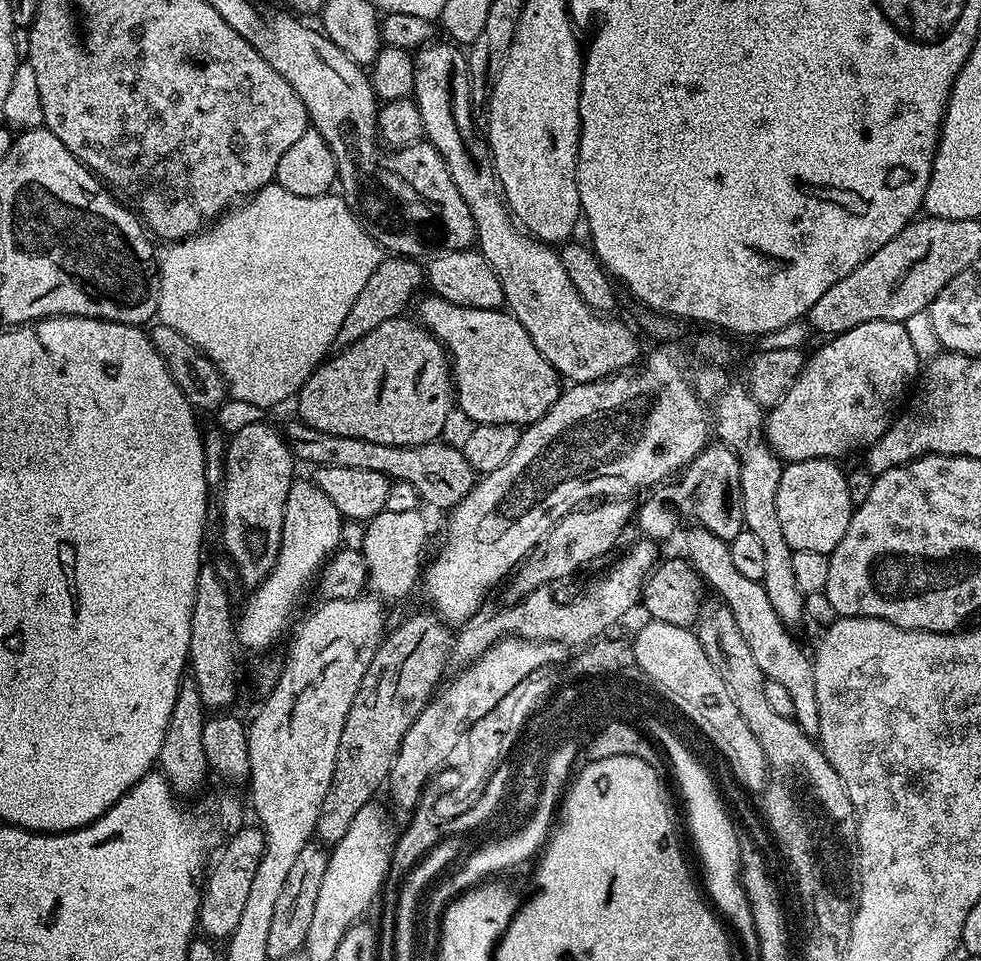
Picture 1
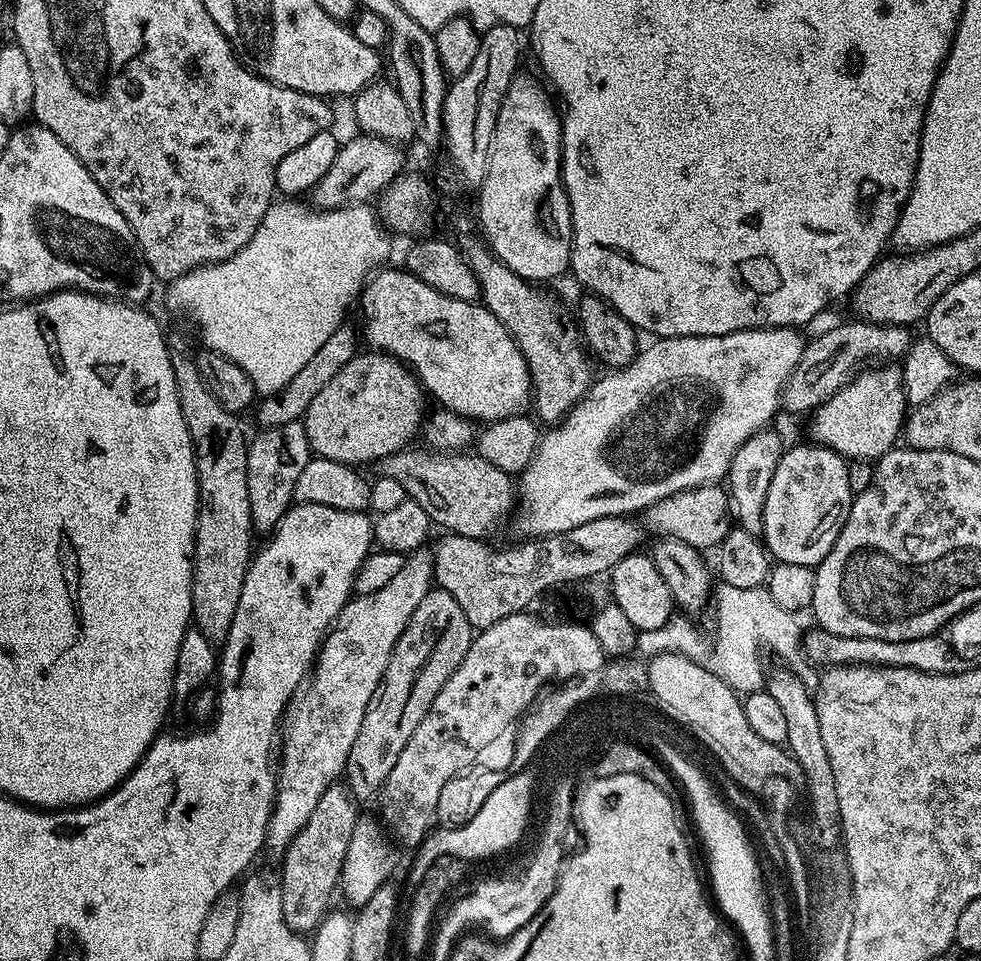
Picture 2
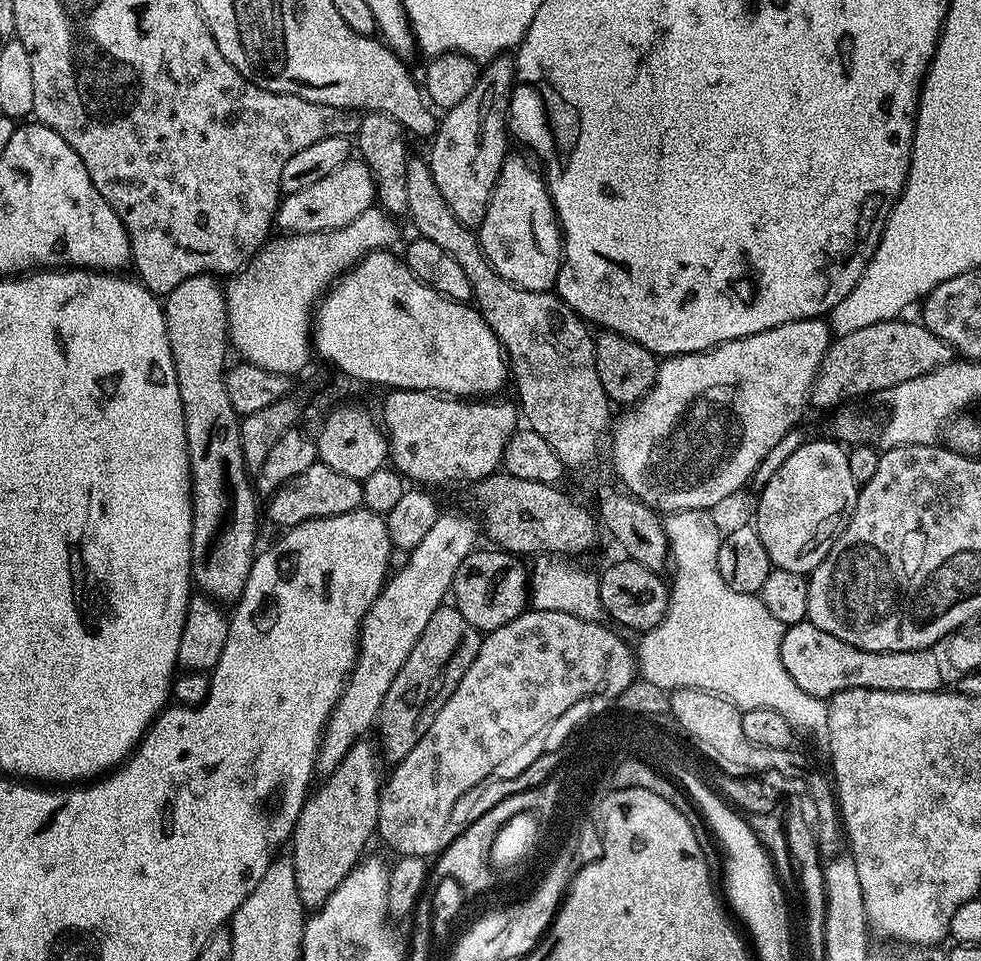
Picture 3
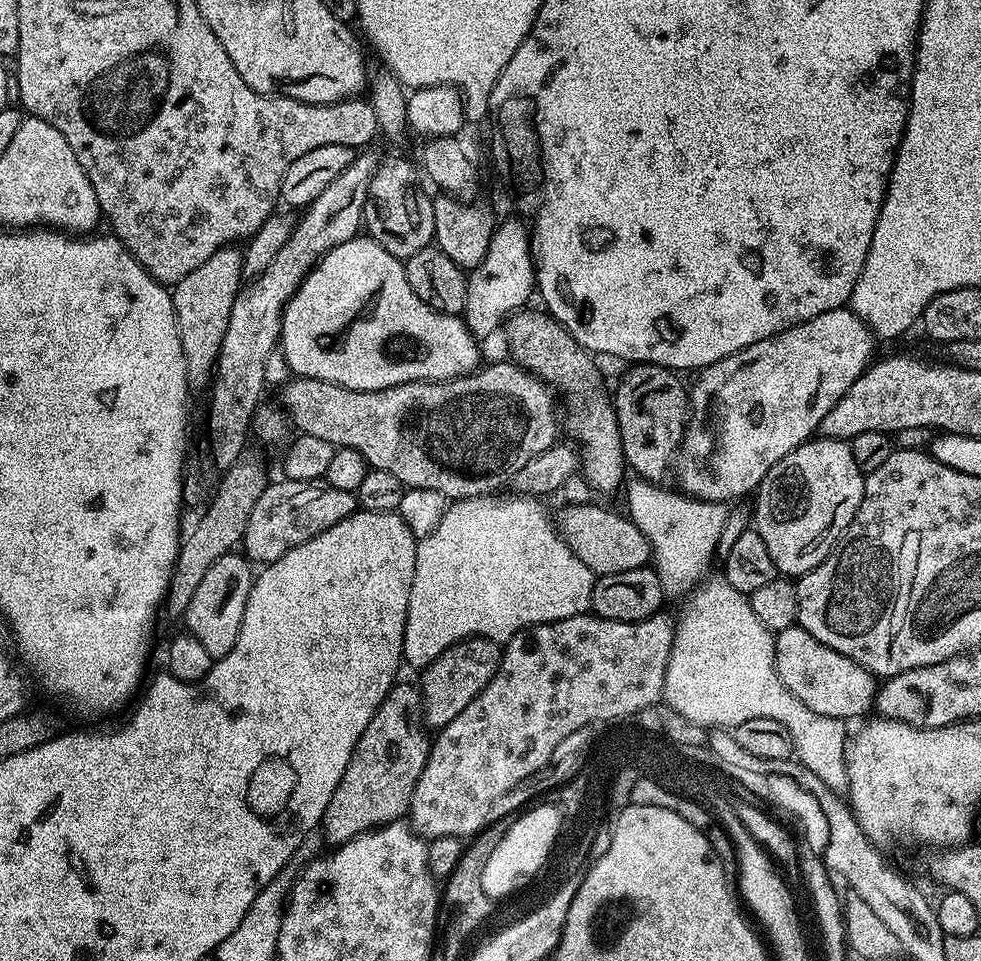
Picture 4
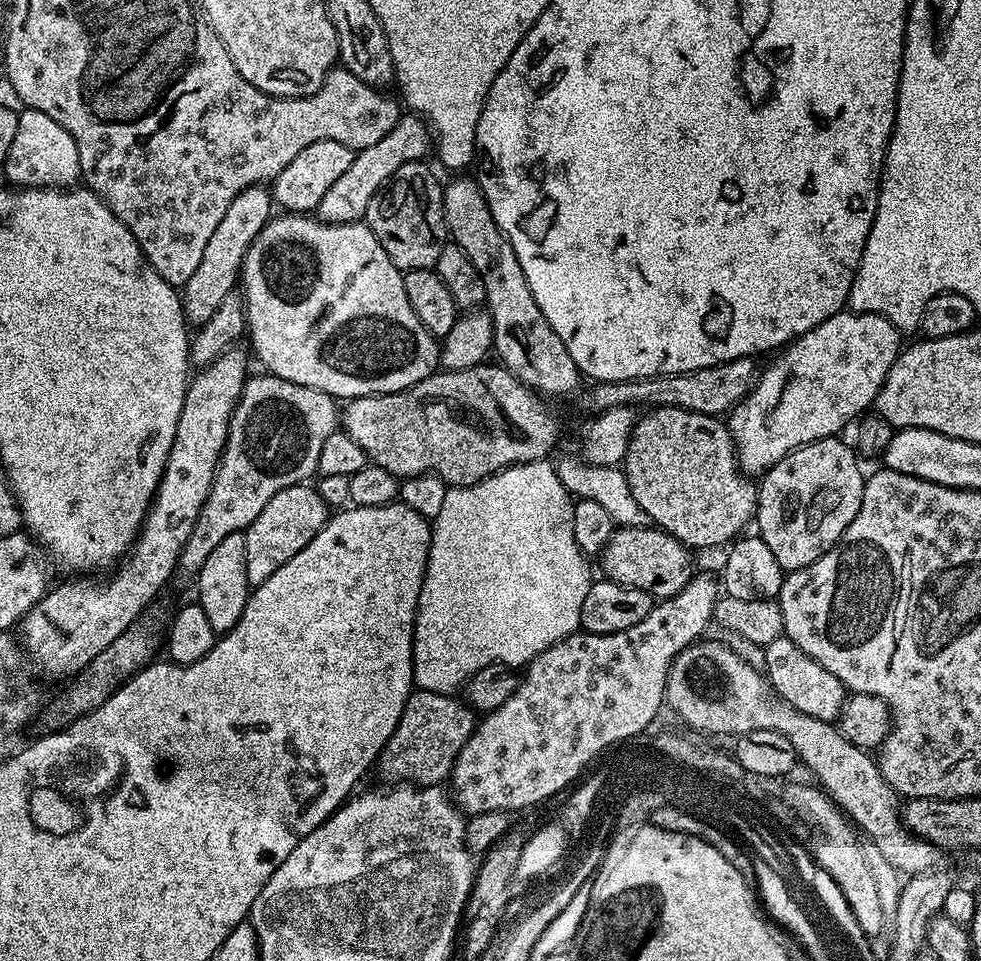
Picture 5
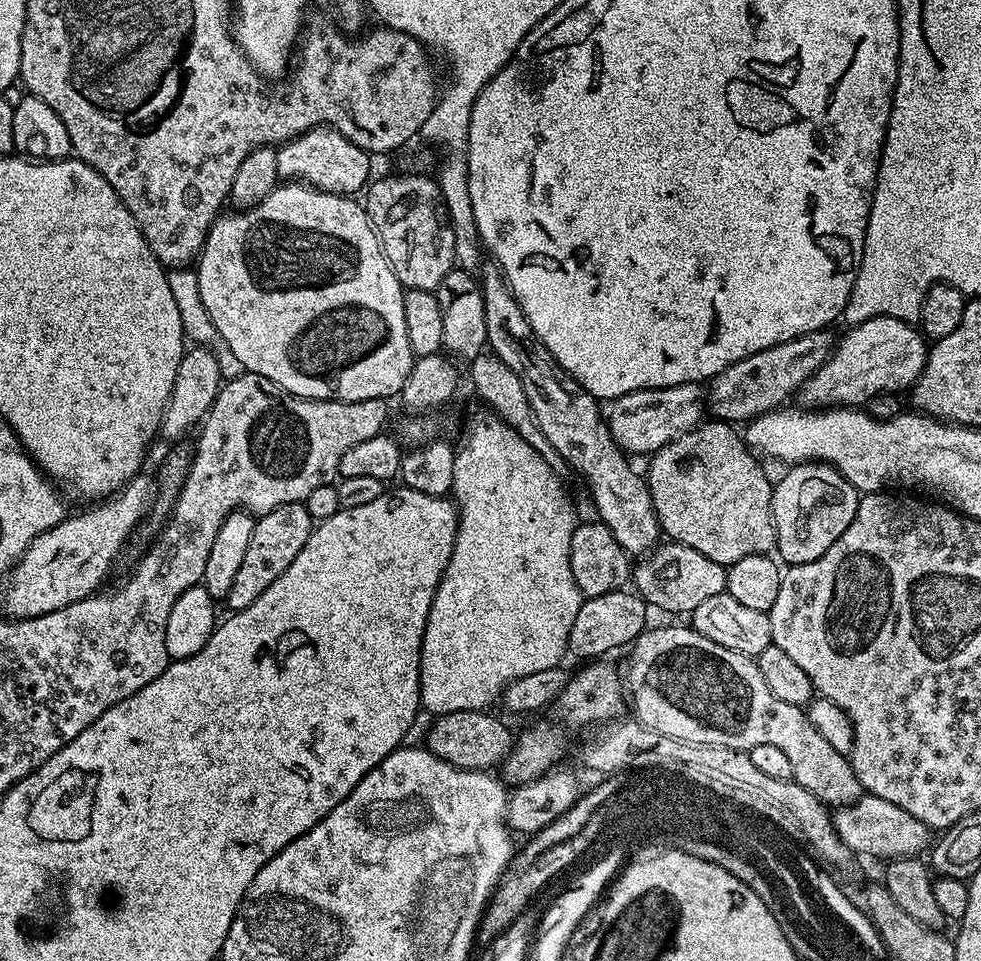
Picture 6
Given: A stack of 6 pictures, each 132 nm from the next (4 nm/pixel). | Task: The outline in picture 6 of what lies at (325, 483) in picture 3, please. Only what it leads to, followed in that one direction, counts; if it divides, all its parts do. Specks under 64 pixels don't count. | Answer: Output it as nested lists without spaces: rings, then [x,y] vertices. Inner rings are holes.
[[[302,502],[283,504],[256,520],[254,534],[250,534],[250,546],[246,546],[246,554],[242,557],[242,567],[226,597],[232,612],[246,610],[246,606],[253,604],[266,591],[266,586],[270,586],[270,582],[274,582],[274,578],[294,562],[294,558],[298,558],[298,550],[306,546],[313,527],[313,518]]]

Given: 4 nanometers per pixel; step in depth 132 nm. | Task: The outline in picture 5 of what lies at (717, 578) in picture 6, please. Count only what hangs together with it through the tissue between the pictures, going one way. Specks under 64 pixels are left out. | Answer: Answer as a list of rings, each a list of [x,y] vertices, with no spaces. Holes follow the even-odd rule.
[[[620,526],[613,531],[603,552],[599,553],[598,561],[600,560],[601,566],[604,567],[603,575],[607,579],[613,580],[615,584],[642,590],[648,596],[661,601],[677,596],[686,586],[686,582],[692,580],[694,575],[692,556],[693,553],[689,549],[685,548],[679,540],[674,539],[668,532],[663,532],[661,528],[655,526]]]

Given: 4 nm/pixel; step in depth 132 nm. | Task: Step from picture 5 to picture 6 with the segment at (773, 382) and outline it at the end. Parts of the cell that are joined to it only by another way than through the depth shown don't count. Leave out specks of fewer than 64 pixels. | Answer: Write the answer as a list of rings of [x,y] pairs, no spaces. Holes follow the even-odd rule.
[[[871,316],[866,322],[849,327],[844,337],[835,341],[828,361],[804,383],[800,389],[799,399],[809,409],[819,410],[833,406],[864,406],[868,400],[884,393],[899,393],[899,388],[911,389],[926,366],[929,345],[919,327],[909,321],[890,318],[889,316]]]

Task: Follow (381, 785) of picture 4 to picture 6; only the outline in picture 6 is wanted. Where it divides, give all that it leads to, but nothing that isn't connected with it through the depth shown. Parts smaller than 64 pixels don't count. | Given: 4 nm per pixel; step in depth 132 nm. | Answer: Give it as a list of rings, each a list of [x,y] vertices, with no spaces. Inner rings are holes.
[[[491,711],[455,712],[445,716],[437,716],[431,722],[426,747],[438,758],[450,762],[459,768],[482,772],[492,767],[503,765],[504,759],[512,753],[514,732],[511,732]]]

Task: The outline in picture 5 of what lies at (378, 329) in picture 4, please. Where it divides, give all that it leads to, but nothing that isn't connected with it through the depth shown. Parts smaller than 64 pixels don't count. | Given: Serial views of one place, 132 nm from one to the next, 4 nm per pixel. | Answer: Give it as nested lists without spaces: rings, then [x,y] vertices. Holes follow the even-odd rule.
[[[304,214],[277,215],[268,221],[268,225],[260,231],[258,238],[254,238],[252,245],[246,250],[238,284],[242,289],[246,336],[247,339],[252,339],[251,351],[254,356],[256,351],[257,358],[268,367],[265,369],[271,375],[286,378],[286,382],[294,382],[298,386],[310,386],[314,390],[322,390],[347,402],[356,396],[381,396],[387,392],[400,392],[412,384],[422,382],[437,371],[440,362],[440,344],[437,337],[431,336],[426,326],[418,322],[418,314],[414,314],[410,298],[406,298],[401,269],[397,268],[395,262],[388,257],[386,250],[382,250],[380,240],[368,229],[367,223],[326,224],[319,218],[309,218]]]

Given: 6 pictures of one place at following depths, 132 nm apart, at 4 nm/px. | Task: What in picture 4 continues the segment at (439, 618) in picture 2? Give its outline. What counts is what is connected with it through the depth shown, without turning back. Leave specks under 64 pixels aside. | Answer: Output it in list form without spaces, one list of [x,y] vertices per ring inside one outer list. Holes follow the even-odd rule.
[[[474,636],[471,640],[459,640],[457,644],[438,654],[430,666],[423,669],[421,680],[418,680],[420,689],[420,703],[422,705],[422,720],[429,729],[439,730],[445,728],[494,678],[494,674],[500,665],[501,645],[495,640],[483,640],[480,636]]]

